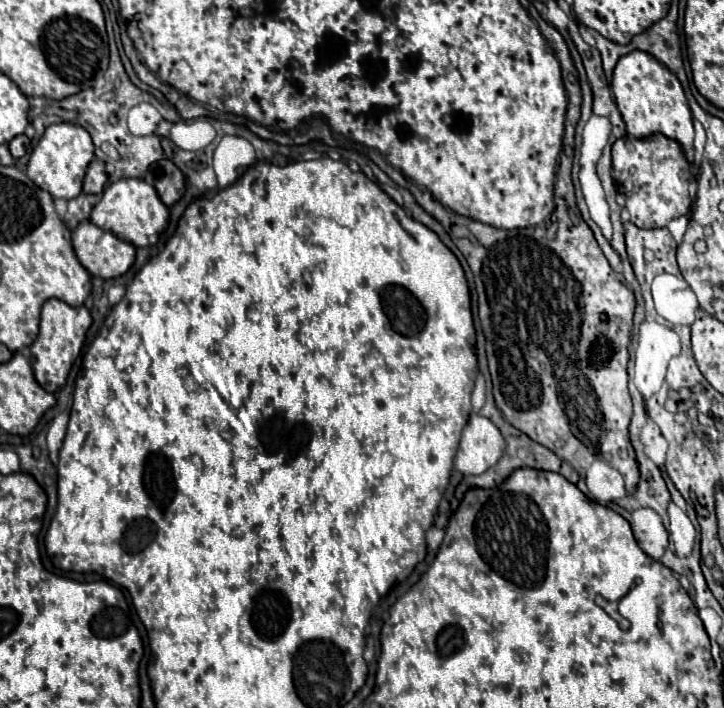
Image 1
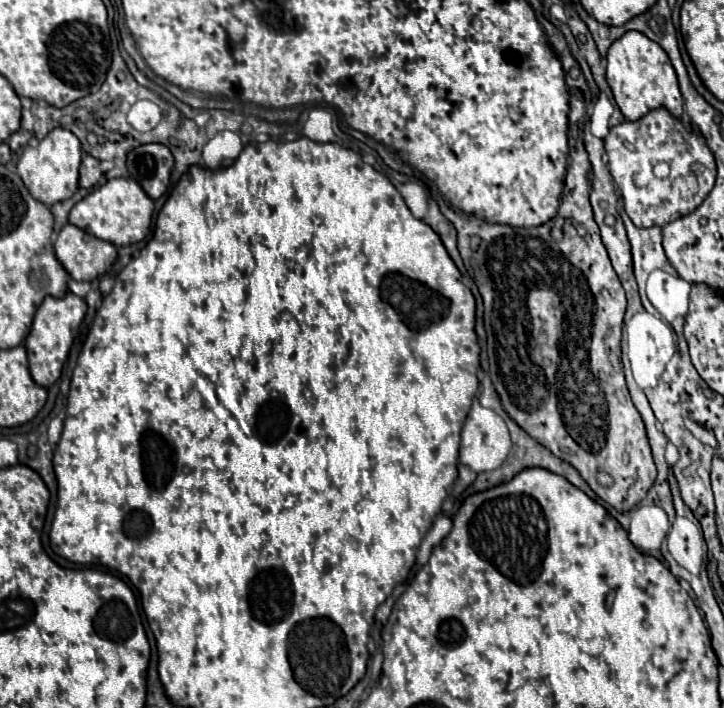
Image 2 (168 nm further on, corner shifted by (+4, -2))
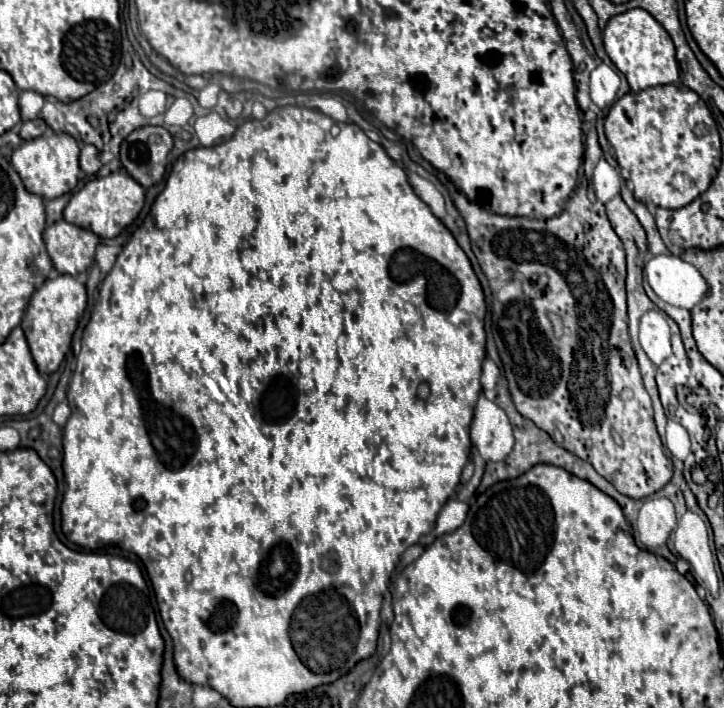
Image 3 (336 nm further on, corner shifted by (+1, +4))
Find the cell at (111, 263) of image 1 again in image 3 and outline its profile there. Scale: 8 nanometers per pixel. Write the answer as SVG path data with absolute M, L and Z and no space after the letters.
M62 219L44 229L44 243L54 267L60 273L76 277L94 263L100 237L90 229L82 229Z

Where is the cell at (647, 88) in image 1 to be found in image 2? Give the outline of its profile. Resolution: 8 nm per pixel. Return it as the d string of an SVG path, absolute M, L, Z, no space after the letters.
M627 31L623 33L623 37L611 43L605 59L607 59L607 81L625 119L629 121L639 119L641 115L657 107L667 107L673 117L683 115L683 97L679 93L675 69L669 61L669 55L663 51L659 43L651 41L647 35L639 31Z

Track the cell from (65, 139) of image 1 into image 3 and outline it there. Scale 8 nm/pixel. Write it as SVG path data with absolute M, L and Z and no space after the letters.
M48 133L24 141L18 149L14 149L12 165L30 193L38 193L46 199L56 199L62 197L64 193L74 191L74 187L78 185L80 175L78 155L80 155L80 143L74 137L68 137L68 133Z

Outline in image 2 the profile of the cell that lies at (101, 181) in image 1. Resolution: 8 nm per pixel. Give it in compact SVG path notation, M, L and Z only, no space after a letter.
M85 155L79 169L79 185L85 189L93 189L101 179L103 179L103 173L99 169L99 161L91 155Z

